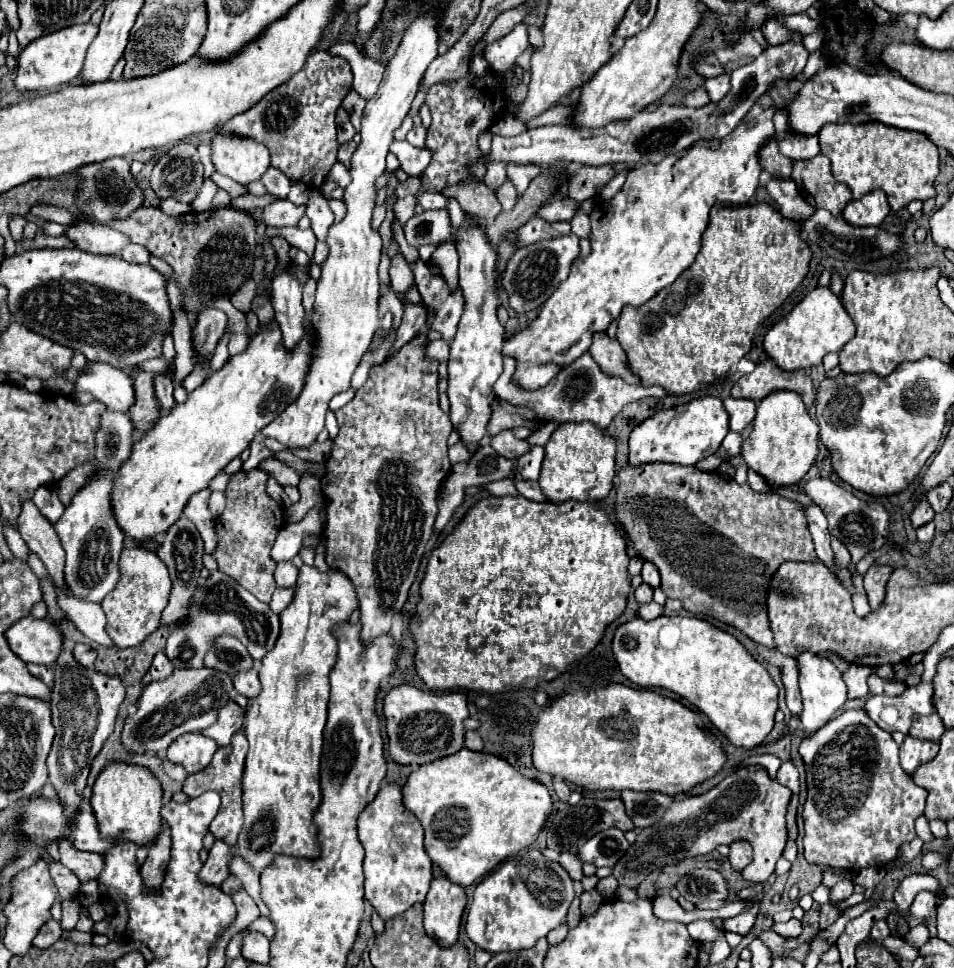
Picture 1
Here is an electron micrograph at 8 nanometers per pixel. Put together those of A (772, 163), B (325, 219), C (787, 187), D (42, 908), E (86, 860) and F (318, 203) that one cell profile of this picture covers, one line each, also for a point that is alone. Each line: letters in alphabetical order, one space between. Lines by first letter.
A
B F
C
D
E

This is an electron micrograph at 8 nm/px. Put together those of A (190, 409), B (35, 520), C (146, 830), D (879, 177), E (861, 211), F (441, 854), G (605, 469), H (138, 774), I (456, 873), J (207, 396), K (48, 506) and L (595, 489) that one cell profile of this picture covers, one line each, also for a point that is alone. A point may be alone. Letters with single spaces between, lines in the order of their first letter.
A J
B
C H
D
E
F I
G L
K

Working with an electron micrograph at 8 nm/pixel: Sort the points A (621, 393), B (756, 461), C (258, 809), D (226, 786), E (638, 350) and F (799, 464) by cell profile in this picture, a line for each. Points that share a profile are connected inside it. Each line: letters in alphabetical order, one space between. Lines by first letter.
A
B F
C
D
E

